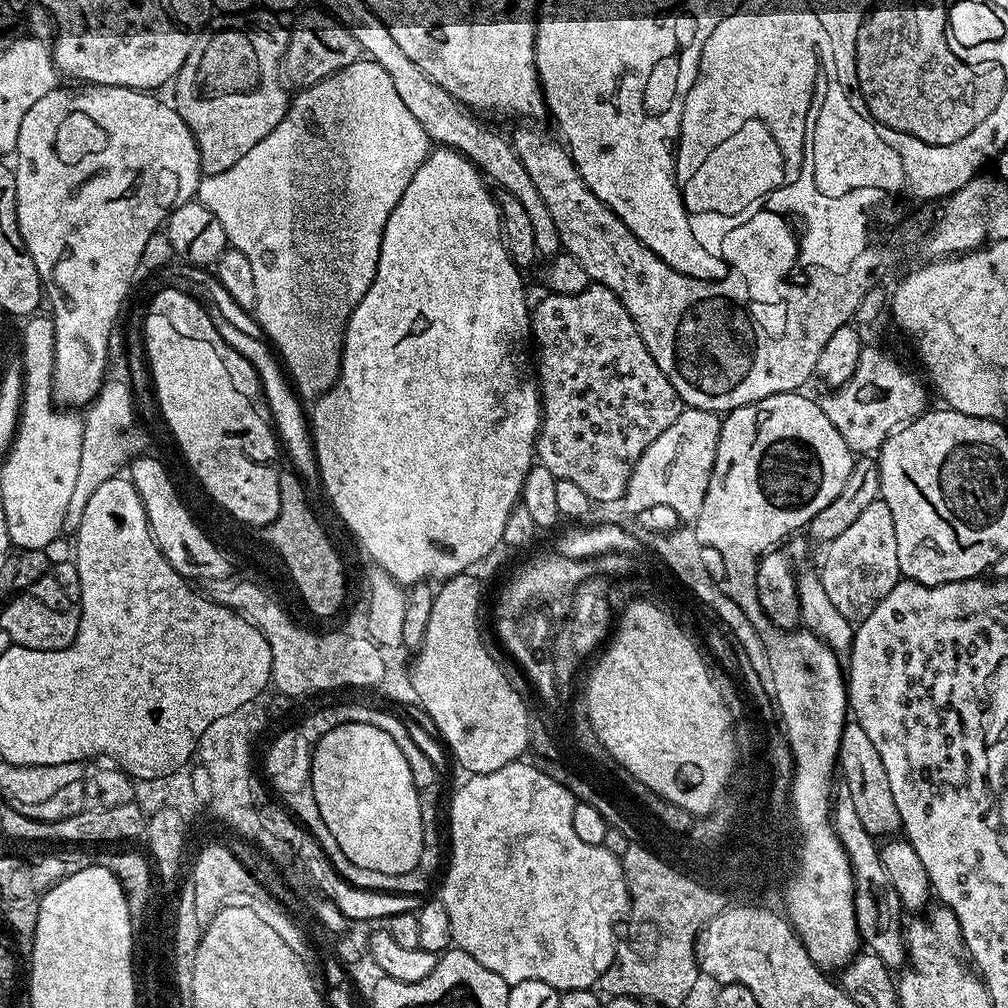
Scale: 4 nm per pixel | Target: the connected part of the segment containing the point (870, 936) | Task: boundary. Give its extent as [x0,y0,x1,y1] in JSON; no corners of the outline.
[832,786,908,970]

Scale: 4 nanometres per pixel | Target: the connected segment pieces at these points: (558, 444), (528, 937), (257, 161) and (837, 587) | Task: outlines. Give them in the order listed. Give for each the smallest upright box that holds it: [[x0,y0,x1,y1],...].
[[530,283,682,504],[438,759,630,993],[198,58,430,397],[818,499,902,620]]

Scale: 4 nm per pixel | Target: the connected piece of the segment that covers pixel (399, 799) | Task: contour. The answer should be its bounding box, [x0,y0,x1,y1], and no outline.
[312,724,426,876]

